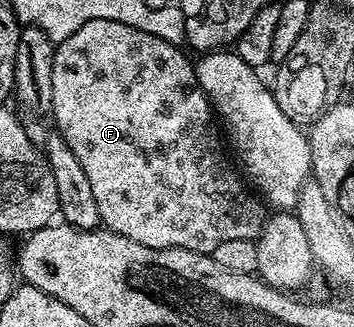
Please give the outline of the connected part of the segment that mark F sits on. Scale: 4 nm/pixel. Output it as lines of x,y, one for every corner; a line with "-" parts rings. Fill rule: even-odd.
98,18
78,26
70,38
56,44
50,113
50,119
56,123
55,131
82,164
98,204
100,223
109,232
122,234
142,246
179,248
180,236
176,236
176,232
180,232
180,228
176,228
176,224
180,224
180,216
176,216
176,204
190,198
190,202
186,202
184,228
188,228
188,222
192,222
192,232
212,232
212,240
208,242
212,244
212,249
231,239
258,238
256,272
259,279
271,288
292,290
288,288
298,287
314,269
310,243
295,211
273,211
273,216
264,224
266,214
263,201
250,188
246,188
247,183
233,164
229,151
228,154
226,152
226,138
233,131
230,127
223,124
214,127
212,154
198,158
202,164
192,166
192,176
188,174
188,152
204,152
200,144
208,144
208,136
204,136
204,132
208,132
208,123
214,120
214,109
208,103
208,95
200,88
193,57
180,47
179,43
164,40
161,36
117,20

